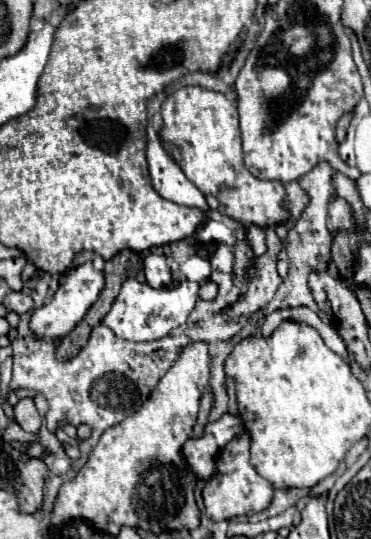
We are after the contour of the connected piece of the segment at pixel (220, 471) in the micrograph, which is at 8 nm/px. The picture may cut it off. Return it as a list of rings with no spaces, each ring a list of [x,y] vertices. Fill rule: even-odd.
[[[242,432],[234,440],[226,444],[226,448],[216,458],[216,470],[214,476],[208,480],[208,486],[204,486],[204,502],[208,506],[208,516],[212,520],[230,520],[234,516],[252,516],[256,512],[262,512],[270,506],[274,498],[274,486],[256,474],[256,470],[250,466],[250,434]]]

